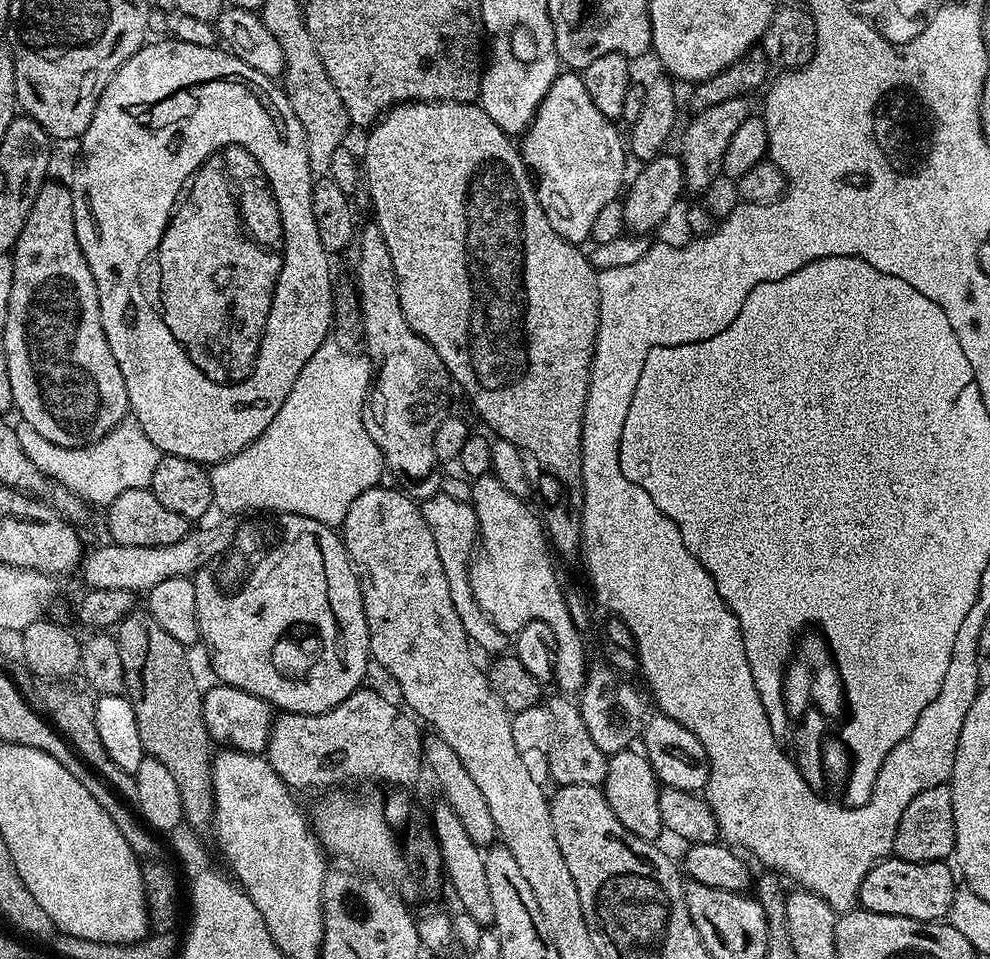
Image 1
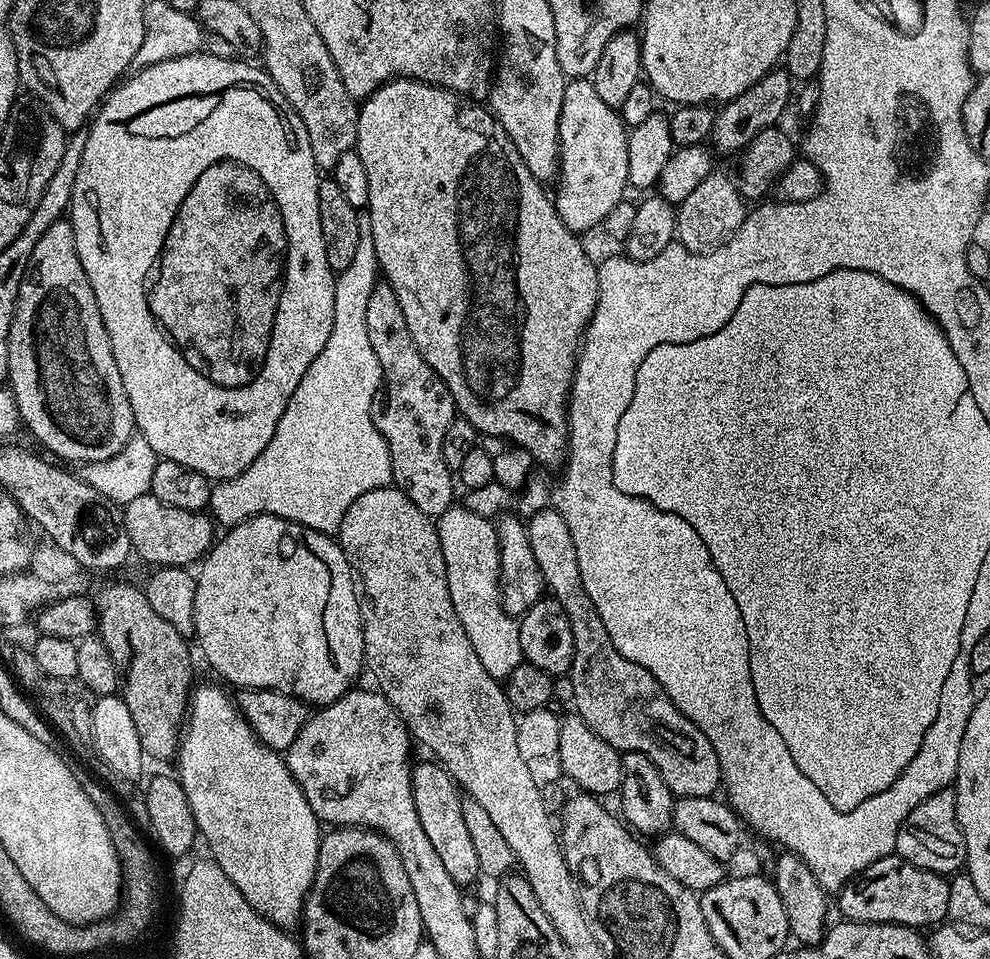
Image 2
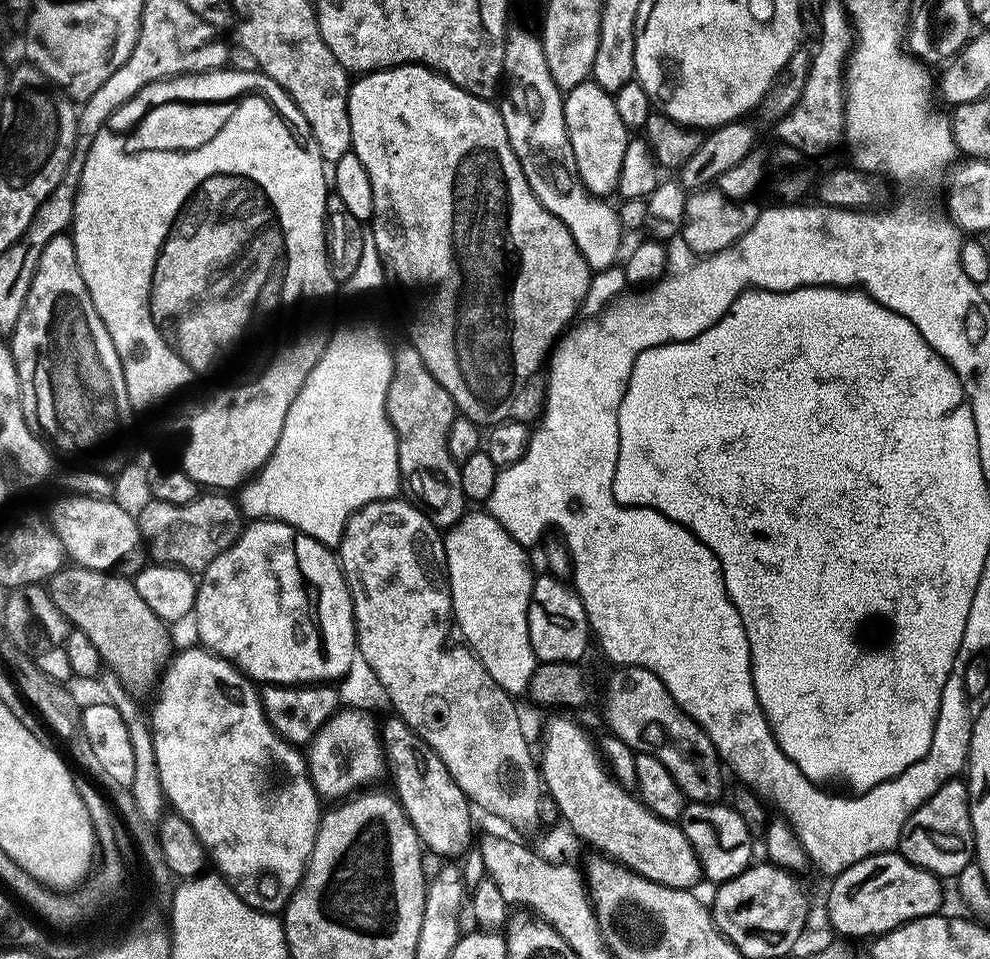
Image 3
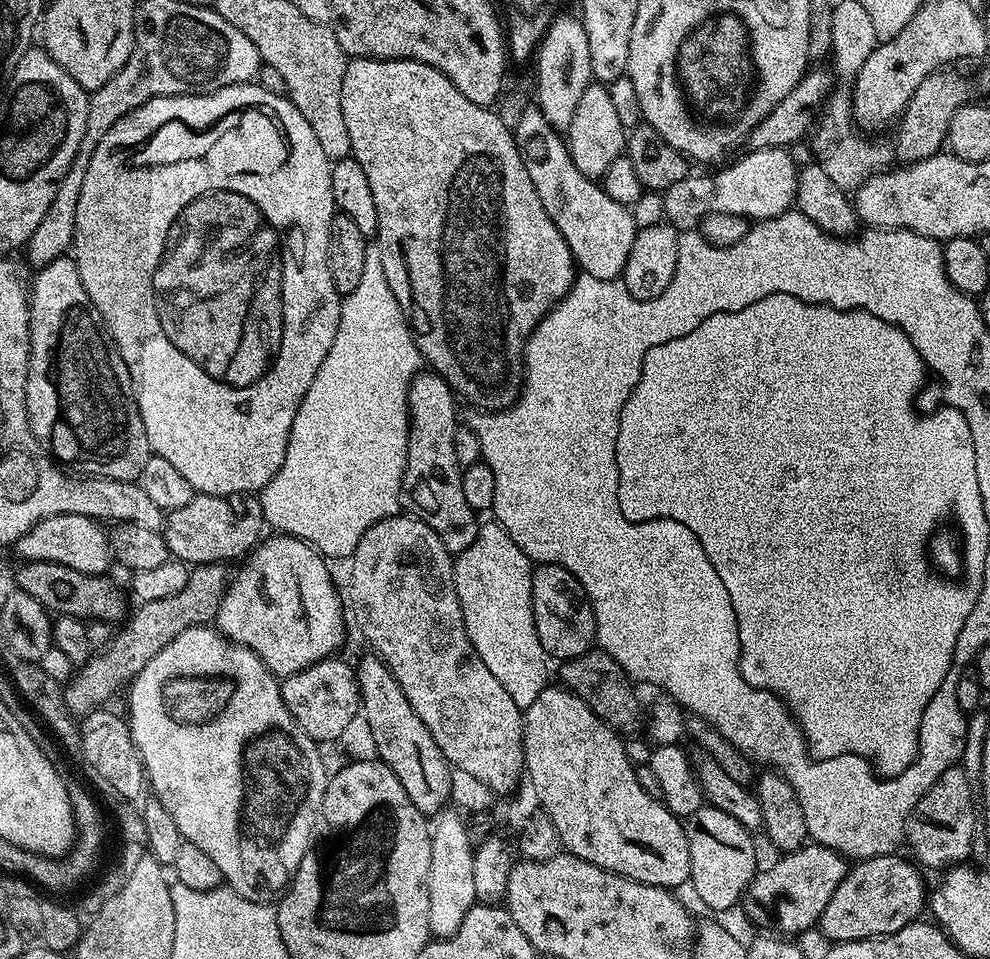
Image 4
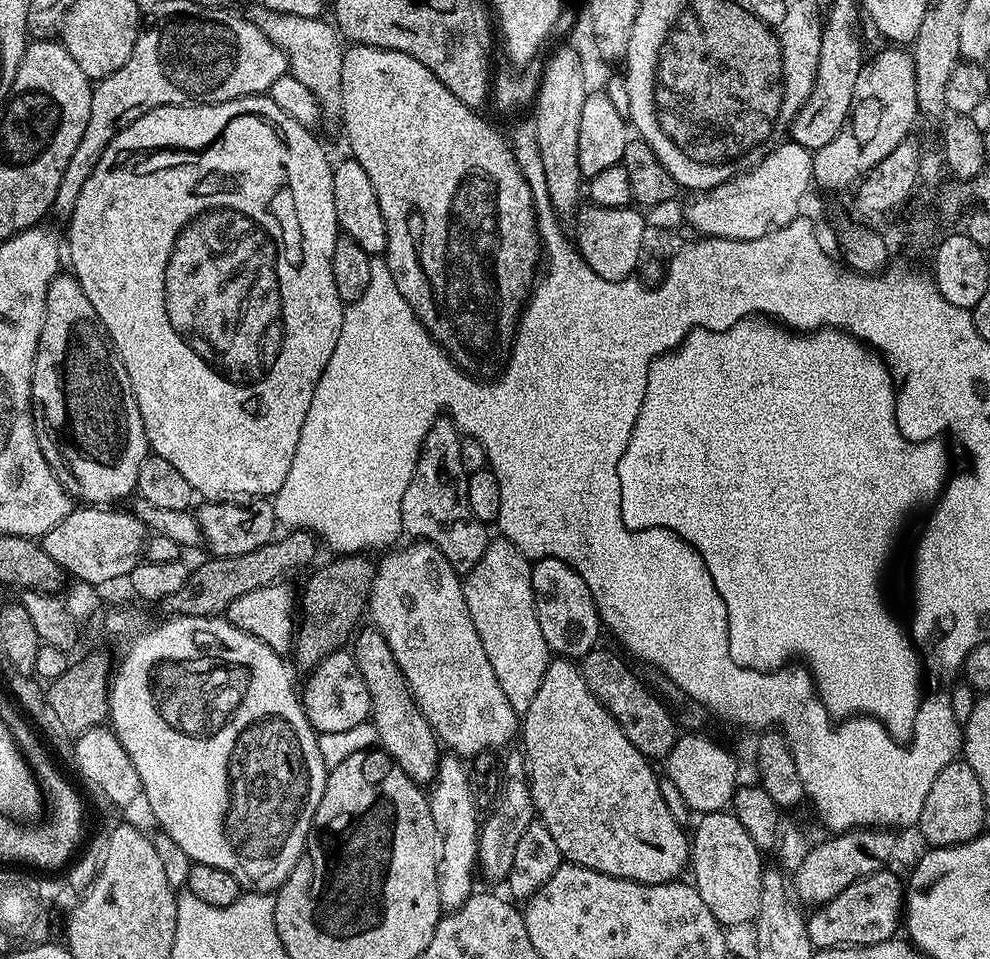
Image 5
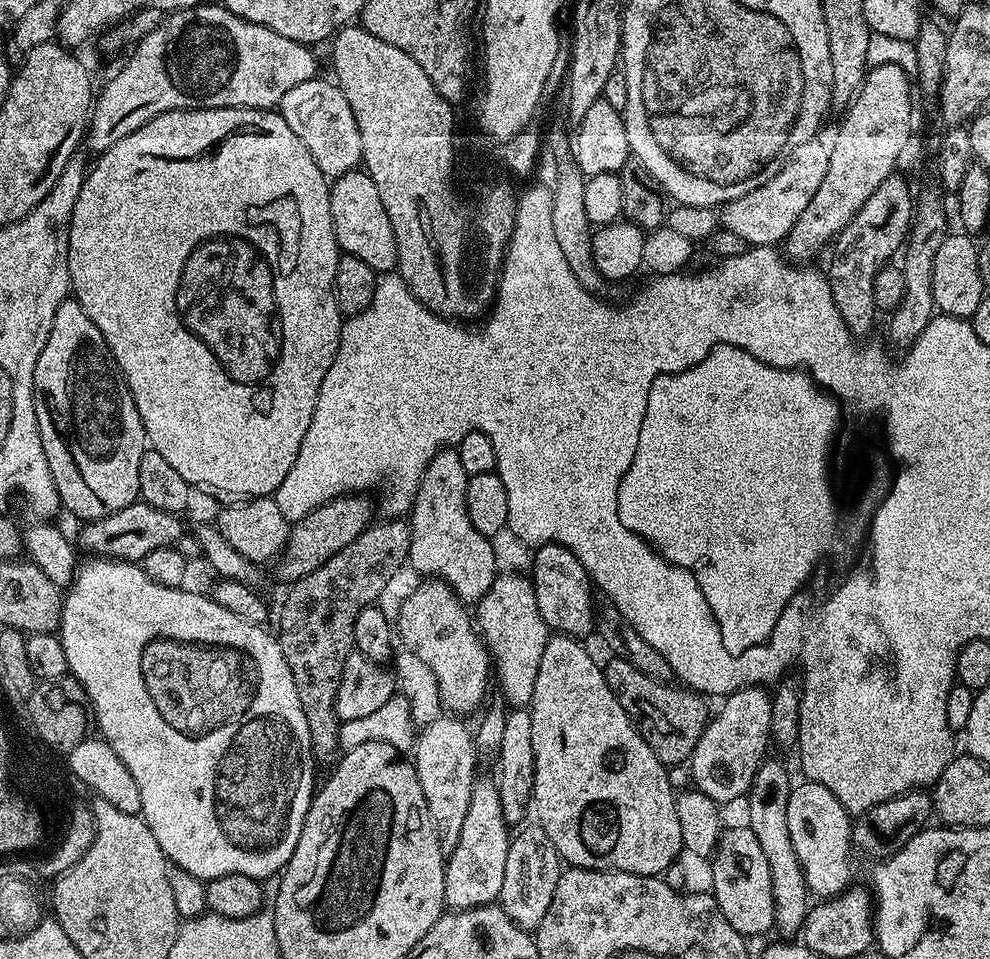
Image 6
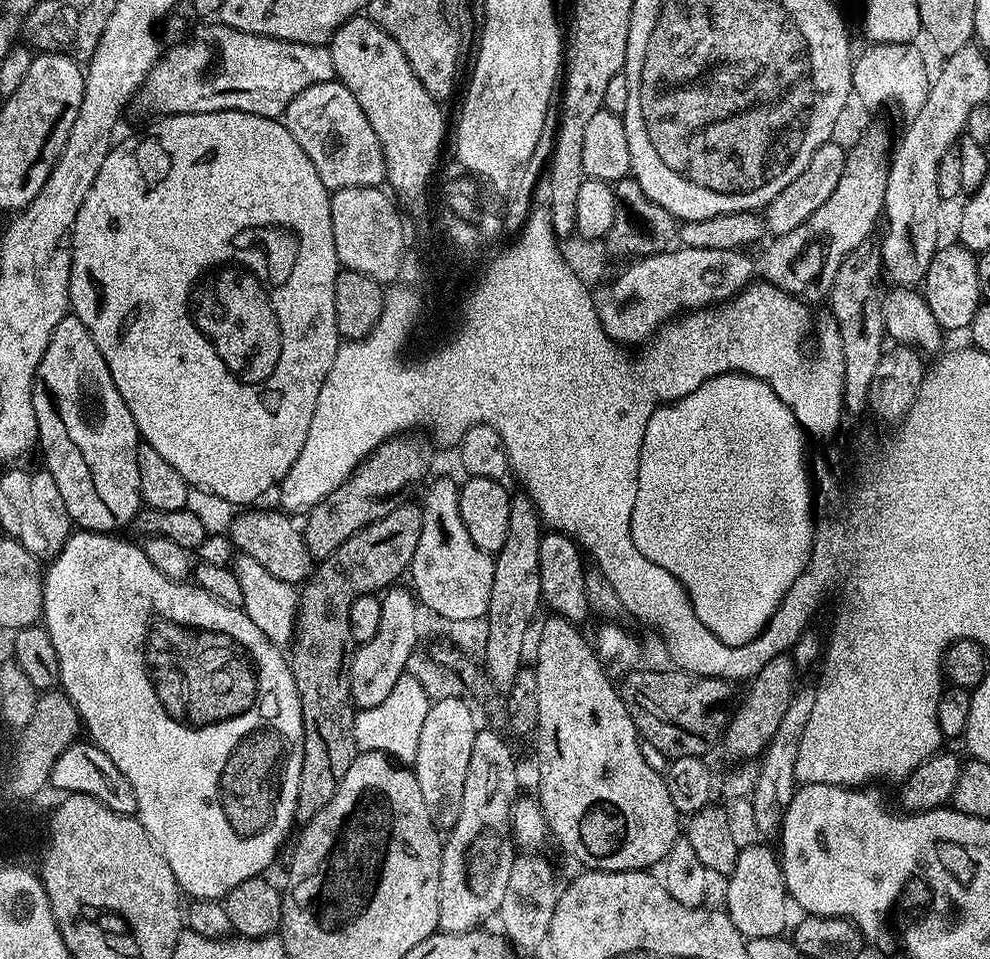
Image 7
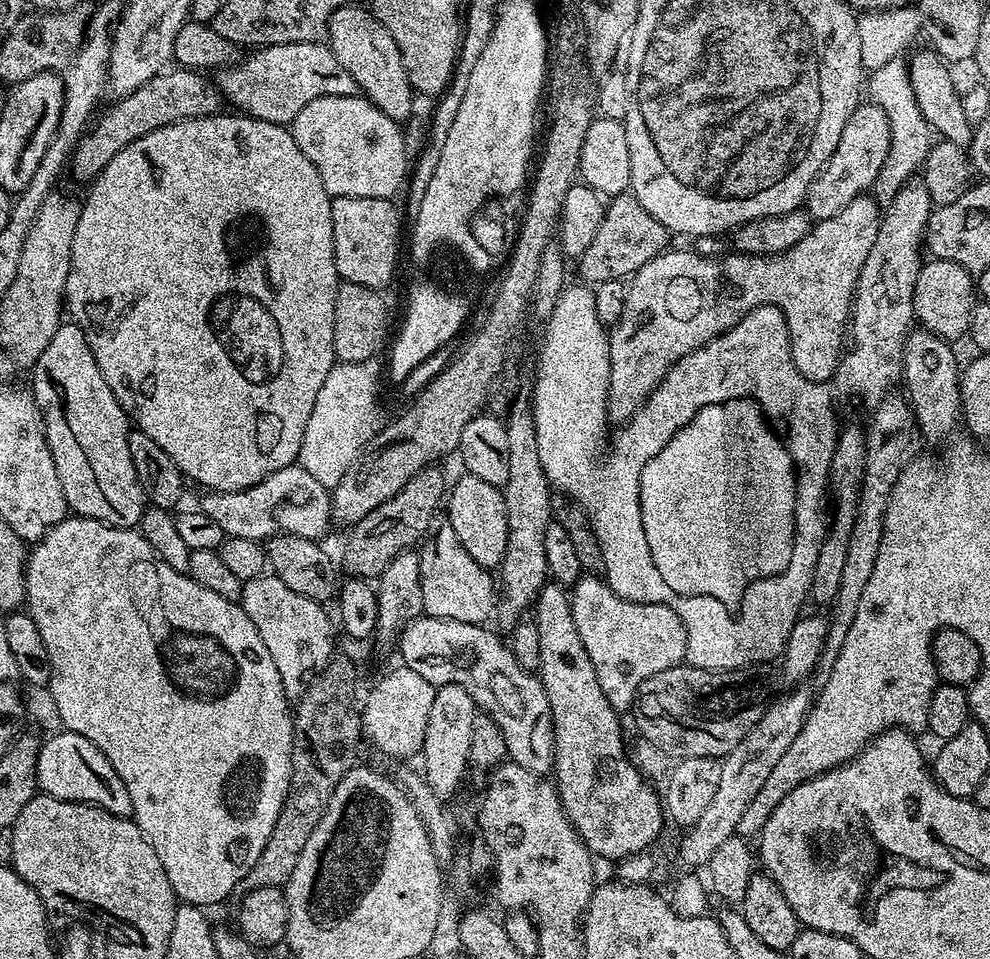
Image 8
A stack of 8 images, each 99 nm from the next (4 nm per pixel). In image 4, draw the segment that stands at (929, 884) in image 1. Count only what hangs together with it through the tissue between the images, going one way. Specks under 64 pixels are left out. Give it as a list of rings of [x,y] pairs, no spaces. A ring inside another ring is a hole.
[[[900,854],[875,856],[849,867],[842,882],[838,882],[838,890],[834,890],[830,902],[826,902],[826,910],[822,910],[818,921],[818,929],[828,942],[889,936],[902,930],[902,926],[921,919],[920,911],[926,908],[926,888],[924,892],[921,869],[911,859],[908,860],[903,860]]]

